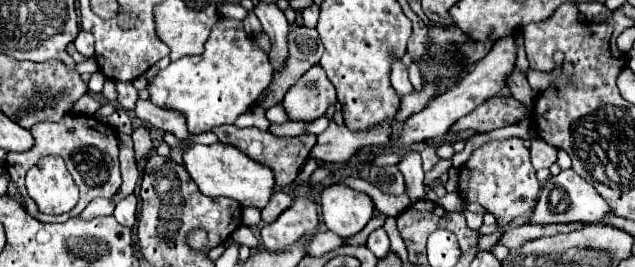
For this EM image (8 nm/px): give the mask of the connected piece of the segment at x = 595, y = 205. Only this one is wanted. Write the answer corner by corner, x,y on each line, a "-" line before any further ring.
562,170
558,176
550,176
538,196
538,204
532,212
532,222
534,224
596,224
602,222
610,212
610,206
606,204
606,200
602,200
602,196
598,196
598,192
594,192
594,188
582,180
578,174
574,174
572,170

